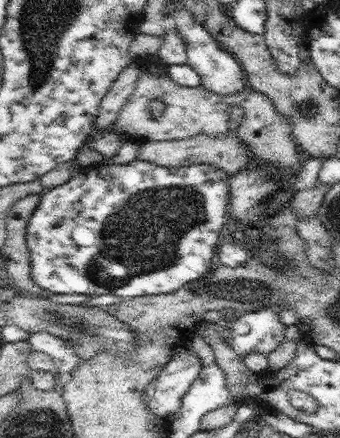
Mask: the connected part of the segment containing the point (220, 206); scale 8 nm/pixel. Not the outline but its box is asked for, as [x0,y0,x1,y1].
[26,159,229,297]

